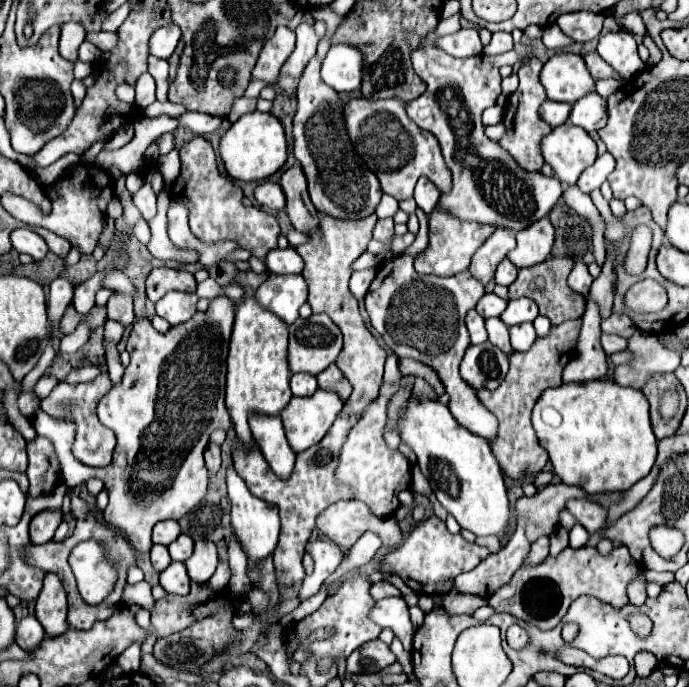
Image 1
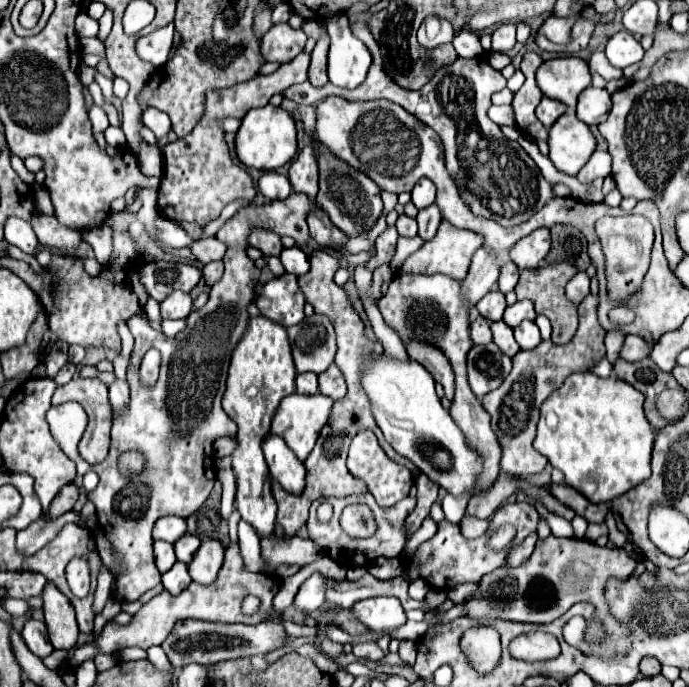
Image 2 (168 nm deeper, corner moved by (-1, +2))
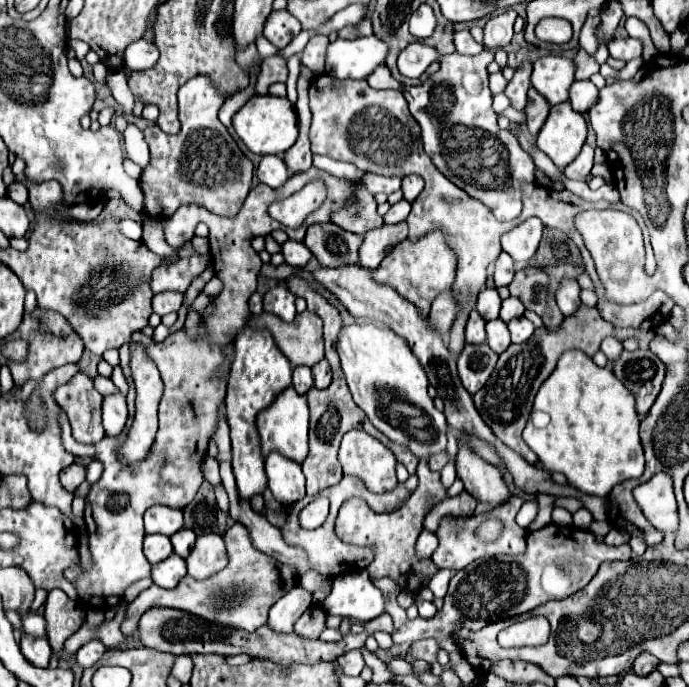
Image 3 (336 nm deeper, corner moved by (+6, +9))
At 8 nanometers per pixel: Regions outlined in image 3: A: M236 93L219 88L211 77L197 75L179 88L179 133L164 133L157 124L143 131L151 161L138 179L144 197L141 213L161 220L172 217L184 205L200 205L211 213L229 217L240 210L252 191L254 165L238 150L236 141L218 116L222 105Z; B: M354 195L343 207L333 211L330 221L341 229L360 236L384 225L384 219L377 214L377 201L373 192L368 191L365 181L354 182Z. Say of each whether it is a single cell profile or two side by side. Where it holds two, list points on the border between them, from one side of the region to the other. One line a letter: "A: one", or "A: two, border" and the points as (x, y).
A: one
B: one

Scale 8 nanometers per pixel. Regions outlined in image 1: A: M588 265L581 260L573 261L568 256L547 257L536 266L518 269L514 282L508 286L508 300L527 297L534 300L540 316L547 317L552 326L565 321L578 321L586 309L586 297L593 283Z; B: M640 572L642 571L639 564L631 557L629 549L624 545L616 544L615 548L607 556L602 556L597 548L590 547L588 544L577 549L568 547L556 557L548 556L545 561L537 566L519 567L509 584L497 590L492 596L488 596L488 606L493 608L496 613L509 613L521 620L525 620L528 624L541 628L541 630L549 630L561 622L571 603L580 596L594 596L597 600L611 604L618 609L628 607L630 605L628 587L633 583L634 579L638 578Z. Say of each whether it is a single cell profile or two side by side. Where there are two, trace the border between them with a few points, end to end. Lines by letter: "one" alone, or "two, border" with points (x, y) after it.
A: two, border (574, 261), (567, 276), (567, 284), (575, 291), (586, 296)
B: one

